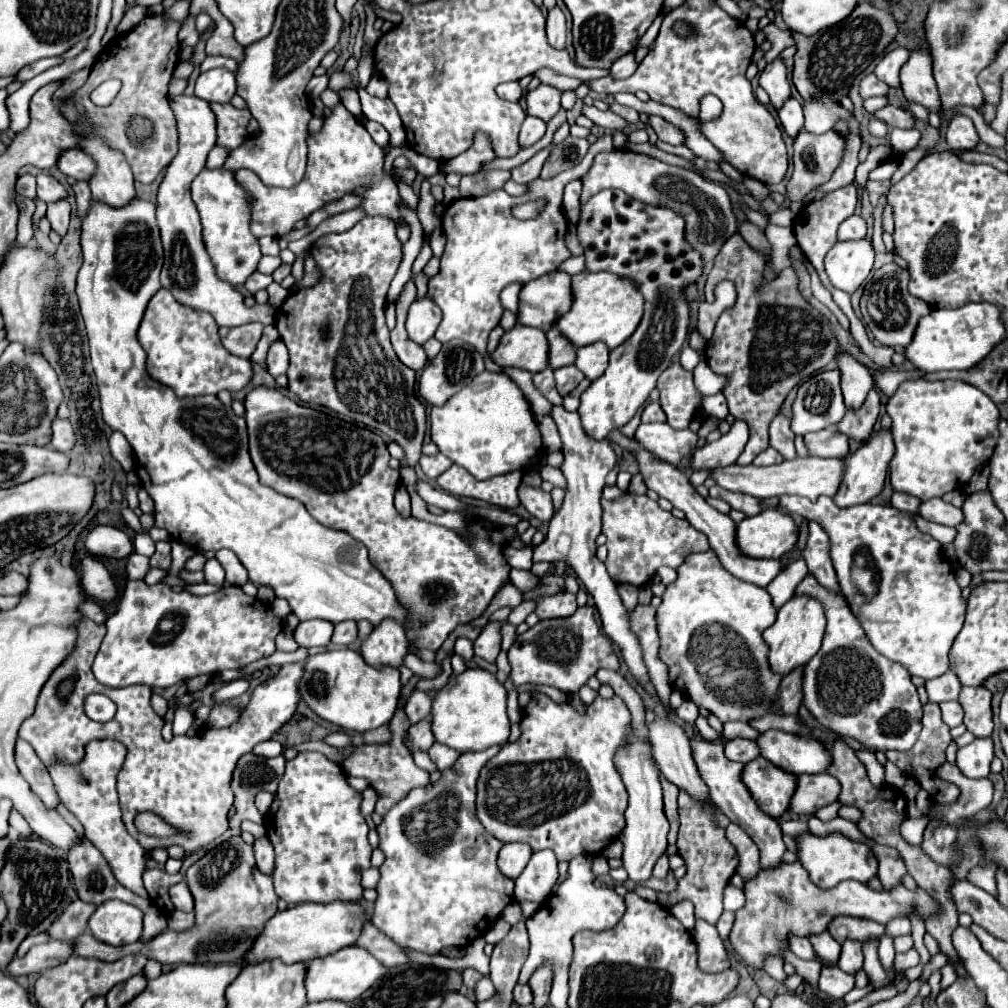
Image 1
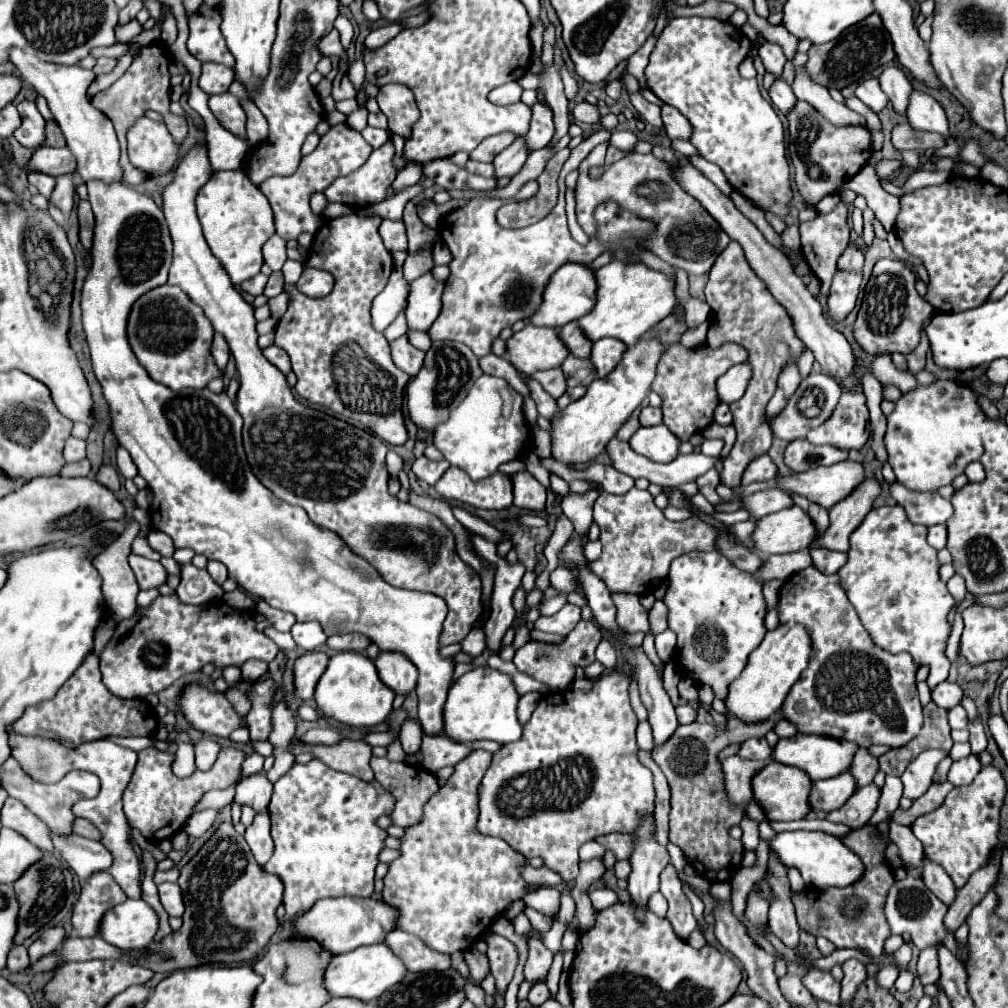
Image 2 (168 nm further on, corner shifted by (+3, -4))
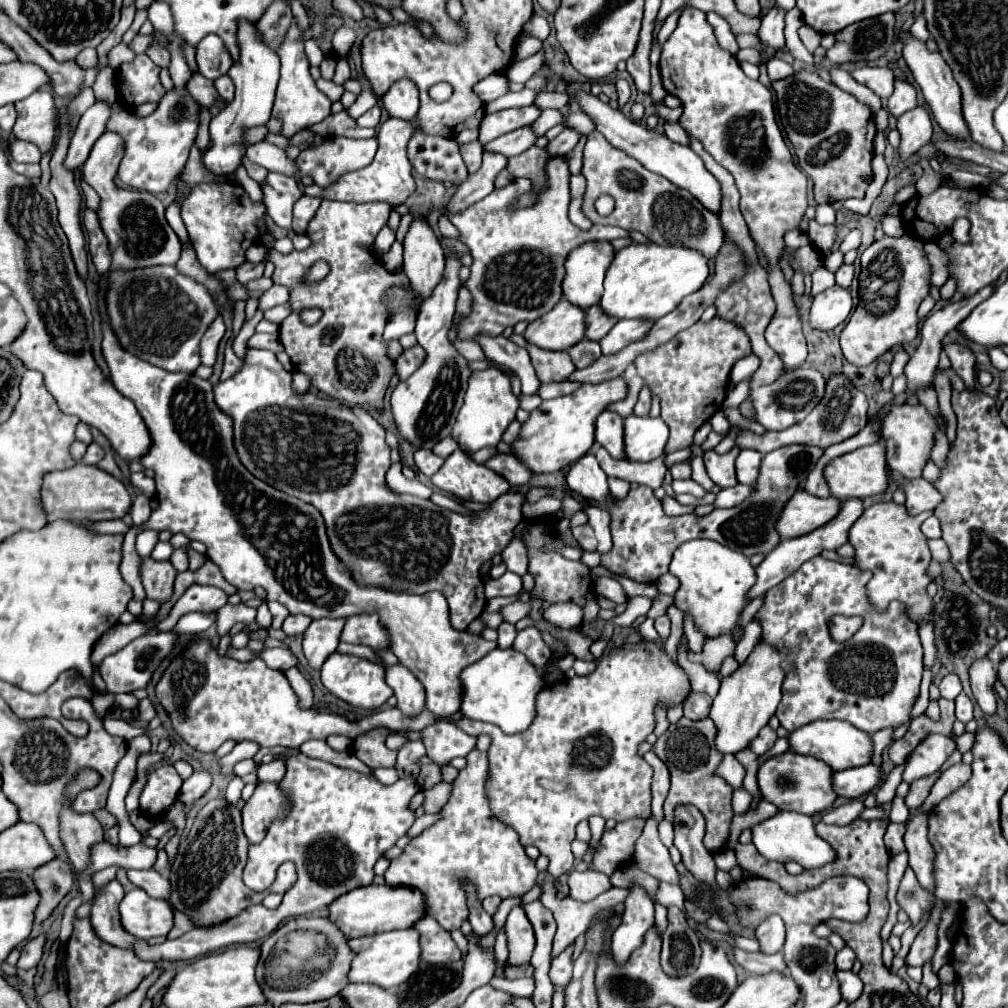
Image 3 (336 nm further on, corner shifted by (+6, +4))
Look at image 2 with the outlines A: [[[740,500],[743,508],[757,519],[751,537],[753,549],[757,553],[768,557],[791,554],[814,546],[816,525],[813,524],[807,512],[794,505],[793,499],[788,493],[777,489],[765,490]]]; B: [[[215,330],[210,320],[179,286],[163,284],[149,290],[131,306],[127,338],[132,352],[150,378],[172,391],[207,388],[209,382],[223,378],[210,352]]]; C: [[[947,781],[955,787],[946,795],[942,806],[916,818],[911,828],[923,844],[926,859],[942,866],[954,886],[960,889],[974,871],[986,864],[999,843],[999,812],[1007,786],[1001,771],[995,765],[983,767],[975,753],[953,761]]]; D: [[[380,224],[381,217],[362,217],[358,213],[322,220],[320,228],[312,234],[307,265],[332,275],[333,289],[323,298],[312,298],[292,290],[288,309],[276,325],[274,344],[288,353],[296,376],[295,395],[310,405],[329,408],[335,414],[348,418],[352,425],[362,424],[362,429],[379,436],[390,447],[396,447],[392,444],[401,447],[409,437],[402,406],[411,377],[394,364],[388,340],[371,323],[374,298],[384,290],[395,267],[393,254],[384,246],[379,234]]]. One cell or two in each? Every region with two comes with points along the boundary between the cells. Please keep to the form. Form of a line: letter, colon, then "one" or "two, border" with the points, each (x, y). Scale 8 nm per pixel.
A: two, border (794, 505), (768, 513), (757, 519)
B: one
C: two, border (983, 767), (969, 783), (955, 787)
D: one

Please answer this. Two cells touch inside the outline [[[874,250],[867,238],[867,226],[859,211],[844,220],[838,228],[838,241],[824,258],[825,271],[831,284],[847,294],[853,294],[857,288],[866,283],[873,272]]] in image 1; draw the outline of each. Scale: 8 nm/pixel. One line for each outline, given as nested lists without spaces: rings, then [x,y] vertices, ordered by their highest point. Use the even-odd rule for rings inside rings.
[[[859,211],[844,220],[838,228],[838,241],[860,241],[867,237],[867,226]]]
[[[867,237],[860,241],[837,241],[824,258],[831,284],[849,295],[866,283],[873,264],[874,250]]]

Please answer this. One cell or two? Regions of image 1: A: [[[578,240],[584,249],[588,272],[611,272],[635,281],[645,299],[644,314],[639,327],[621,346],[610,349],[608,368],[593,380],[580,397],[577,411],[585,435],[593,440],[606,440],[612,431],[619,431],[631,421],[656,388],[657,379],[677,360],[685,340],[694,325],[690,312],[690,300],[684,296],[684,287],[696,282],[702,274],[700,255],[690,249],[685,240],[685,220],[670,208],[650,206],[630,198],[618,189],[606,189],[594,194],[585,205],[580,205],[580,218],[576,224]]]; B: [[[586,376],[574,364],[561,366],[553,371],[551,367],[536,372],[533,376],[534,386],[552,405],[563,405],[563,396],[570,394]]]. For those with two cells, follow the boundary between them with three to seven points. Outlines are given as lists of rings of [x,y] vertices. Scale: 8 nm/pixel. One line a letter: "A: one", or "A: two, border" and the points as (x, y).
A: one
B: two, border (554, 371), (555, 387), (562, 396)

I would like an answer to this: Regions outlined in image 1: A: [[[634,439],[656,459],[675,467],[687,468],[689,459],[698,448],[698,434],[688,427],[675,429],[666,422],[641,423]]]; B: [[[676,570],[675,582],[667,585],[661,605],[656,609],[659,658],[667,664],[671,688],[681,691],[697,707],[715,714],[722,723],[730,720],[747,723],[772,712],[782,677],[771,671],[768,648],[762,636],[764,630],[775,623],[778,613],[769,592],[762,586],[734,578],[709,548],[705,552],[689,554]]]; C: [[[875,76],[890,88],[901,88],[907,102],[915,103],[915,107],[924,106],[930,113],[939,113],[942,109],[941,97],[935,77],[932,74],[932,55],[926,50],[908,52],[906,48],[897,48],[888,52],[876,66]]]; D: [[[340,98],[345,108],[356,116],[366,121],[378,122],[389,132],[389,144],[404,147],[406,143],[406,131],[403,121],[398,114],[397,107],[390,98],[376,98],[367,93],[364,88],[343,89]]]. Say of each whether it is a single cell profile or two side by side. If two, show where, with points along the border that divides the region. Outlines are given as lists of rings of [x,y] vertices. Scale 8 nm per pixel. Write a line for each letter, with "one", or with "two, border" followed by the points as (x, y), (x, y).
A: one
B: one
C: two, border (910, 53), (899, 71), (900, 86)
D: two, border (358, 89), (357, 92), (363, 117)

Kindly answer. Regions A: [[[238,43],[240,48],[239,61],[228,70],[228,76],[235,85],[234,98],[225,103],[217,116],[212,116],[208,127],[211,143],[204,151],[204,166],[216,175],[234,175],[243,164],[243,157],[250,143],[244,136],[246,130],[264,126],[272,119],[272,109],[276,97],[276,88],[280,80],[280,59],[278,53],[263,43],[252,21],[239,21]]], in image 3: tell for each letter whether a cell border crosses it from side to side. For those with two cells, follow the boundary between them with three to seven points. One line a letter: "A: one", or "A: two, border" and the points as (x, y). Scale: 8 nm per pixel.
A: one

